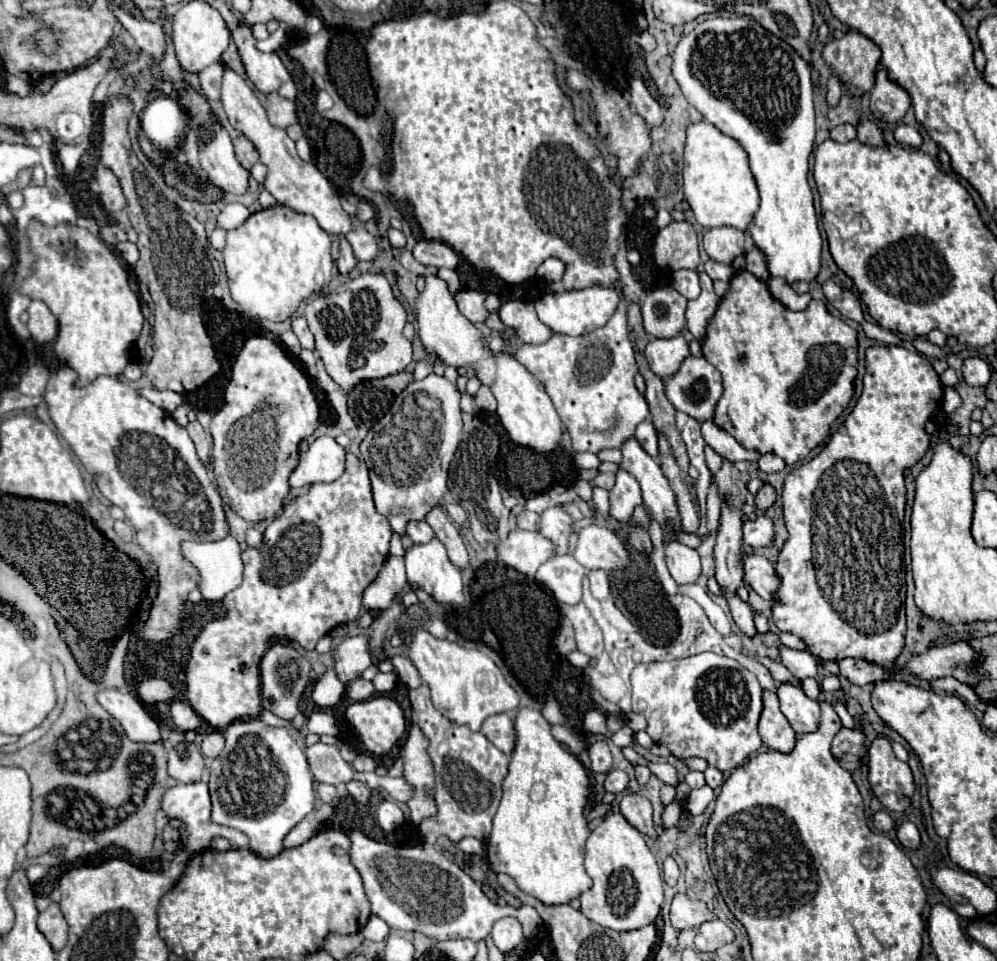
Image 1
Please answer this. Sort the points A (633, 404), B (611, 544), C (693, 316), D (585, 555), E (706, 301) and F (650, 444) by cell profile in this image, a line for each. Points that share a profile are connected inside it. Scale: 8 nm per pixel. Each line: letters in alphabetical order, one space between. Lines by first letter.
A
B D
C E
F

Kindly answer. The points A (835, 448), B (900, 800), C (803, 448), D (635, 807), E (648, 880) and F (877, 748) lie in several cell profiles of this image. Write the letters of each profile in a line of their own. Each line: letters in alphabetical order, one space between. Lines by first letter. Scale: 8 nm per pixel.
A
B F
C
D
E

